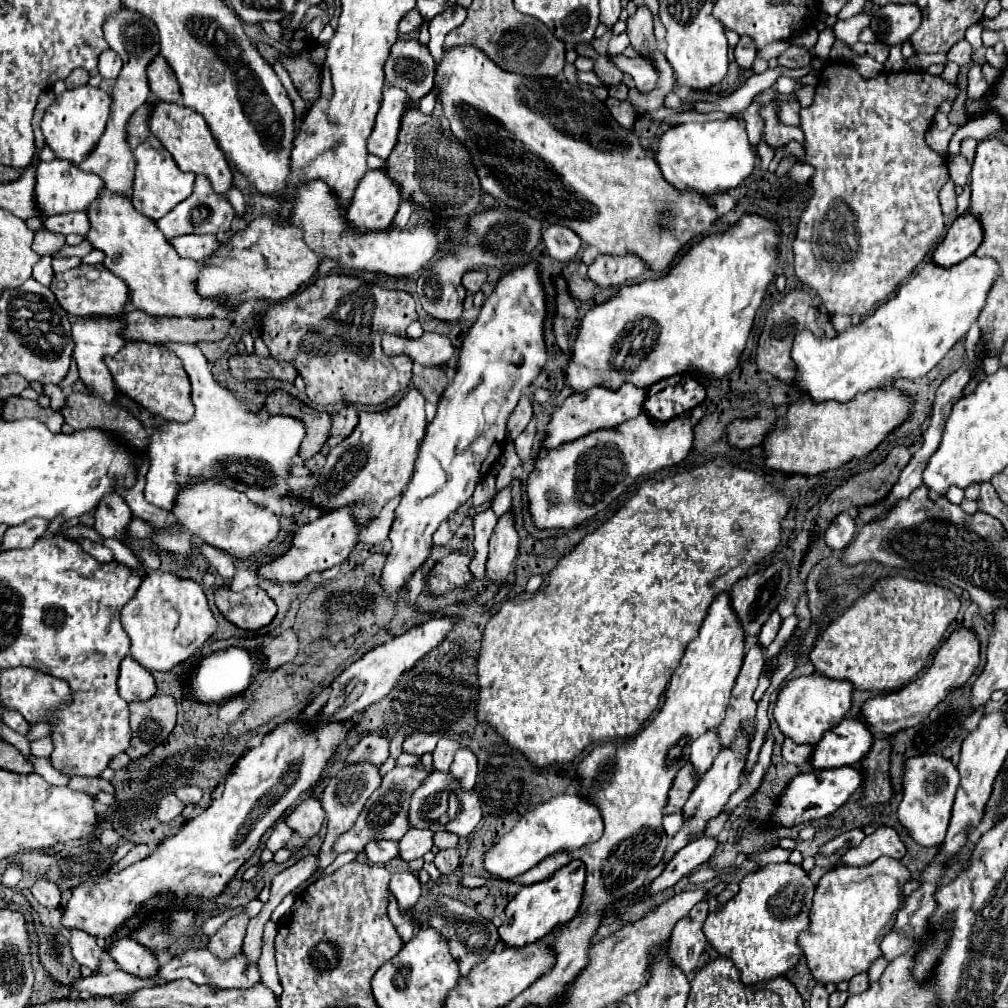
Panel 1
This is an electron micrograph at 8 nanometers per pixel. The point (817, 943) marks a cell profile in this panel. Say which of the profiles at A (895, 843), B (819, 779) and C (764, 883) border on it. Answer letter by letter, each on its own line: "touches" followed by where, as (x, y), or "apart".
A: touches (870, 863)
B: apart
C: touches (807, 924)

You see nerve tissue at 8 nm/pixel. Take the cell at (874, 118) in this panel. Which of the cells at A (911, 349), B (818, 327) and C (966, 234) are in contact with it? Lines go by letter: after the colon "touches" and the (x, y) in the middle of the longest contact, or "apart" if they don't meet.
A: touches (893, 292)
B: touches (820, 300)
C: touches (940, 241)

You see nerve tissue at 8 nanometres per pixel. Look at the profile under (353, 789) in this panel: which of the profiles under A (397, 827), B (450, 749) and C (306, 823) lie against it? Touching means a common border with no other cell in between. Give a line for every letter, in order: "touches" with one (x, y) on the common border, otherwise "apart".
A: touches (355, 820)
B: apart
C: touches (323, 808)

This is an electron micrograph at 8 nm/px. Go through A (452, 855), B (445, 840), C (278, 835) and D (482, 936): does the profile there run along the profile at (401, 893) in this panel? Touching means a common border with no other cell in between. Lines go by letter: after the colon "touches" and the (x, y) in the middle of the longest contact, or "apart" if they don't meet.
A: apart
B: apart
C: apart
D: touches (417, 900)

